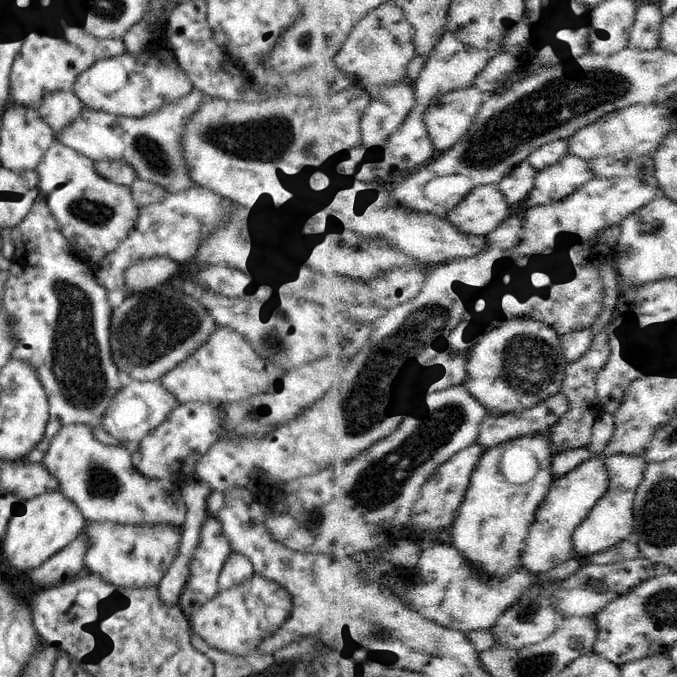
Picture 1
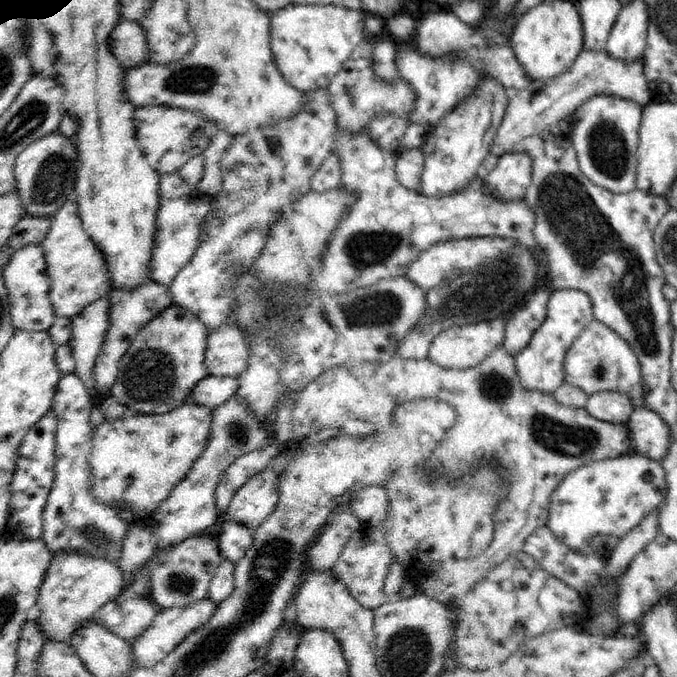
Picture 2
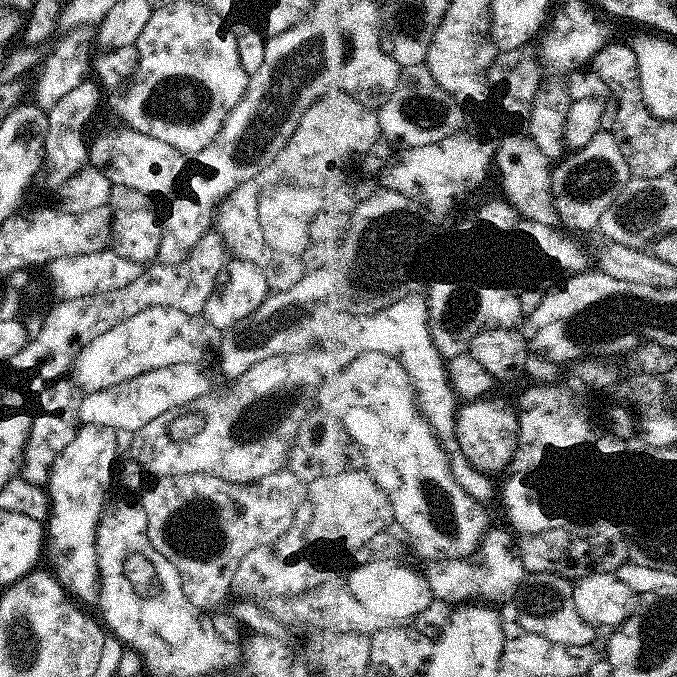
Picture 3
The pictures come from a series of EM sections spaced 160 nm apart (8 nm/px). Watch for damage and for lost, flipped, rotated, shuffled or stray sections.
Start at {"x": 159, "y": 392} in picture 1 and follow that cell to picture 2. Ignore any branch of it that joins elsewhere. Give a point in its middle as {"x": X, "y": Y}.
{"x": 509, "y": 180}

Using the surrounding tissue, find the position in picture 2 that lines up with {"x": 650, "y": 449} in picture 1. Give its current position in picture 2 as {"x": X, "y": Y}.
{"x": 8, "y": 352}

